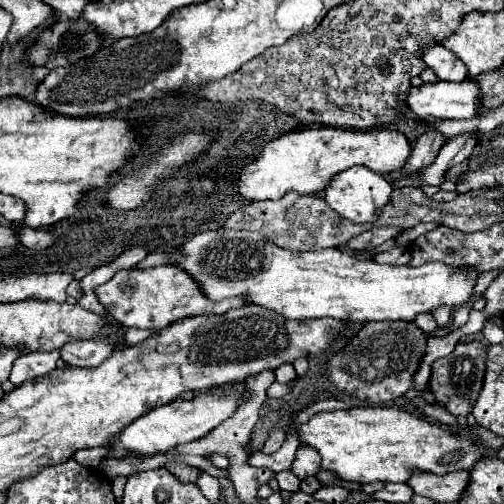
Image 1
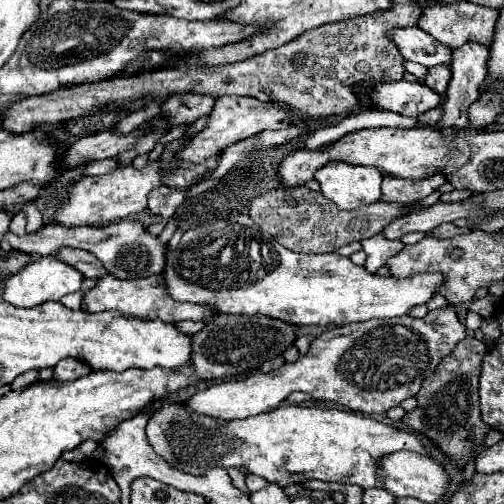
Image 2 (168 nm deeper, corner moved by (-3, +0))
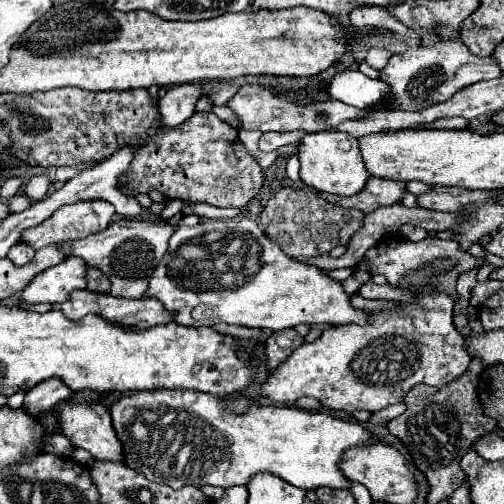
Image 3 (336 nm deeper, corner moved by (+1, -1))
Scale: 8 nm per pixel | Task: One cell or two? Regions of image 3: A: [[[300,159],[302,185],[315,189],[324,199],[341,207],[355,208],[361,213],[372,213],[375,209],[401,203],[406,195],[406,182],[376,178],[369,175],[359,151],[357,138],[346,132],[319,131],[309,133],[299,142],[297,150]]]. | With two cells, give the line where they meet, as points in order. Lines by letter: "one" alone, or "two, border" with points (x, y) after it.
A: two, border (371, 176), (355, 195), (345, 198), (336, 198), (328, 194), (324, 195)

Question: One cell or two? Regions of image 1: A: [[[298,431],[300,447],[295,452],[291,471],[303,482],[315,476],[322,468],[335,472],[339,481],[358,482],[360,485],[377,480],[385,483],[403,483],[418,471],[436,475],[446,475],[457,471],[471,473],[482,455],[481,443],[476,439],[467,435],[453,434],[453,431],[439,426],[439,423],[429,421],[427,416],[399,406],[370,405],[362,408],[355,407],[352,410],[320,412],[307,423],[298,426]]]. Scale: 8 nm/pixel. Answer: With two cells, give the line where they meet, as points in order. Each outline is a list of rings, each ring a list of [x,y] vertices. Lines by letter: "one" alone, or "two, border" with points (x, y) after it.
A: two, border (300, 445), (310, 445), (320, 455), (321, 468)

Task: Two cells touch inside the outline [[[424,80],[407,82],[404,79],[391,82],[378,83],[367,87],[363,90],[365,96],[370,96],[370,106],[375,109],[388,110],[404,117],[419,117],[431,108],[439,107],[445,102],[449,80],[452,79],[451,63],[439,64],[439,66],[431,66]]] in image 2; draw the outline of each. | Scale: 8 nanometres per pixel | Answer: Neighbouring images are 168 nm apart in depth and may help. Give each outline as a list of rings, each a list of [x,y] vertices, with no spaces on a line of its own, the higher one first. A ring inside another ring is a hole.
[[[451,63],[439,64],[439,66],[431,66],[427,69],[428,74],[421,83],[436,94],[446,97],[449,80],[452,79]]]
[[[404,79],[378,83],[363,90],[370,96],[370,106],[388,110],[404,117],[419,117],[431,108],[439,107],[445,97],[436,94],[421,81],[407,82]]]

